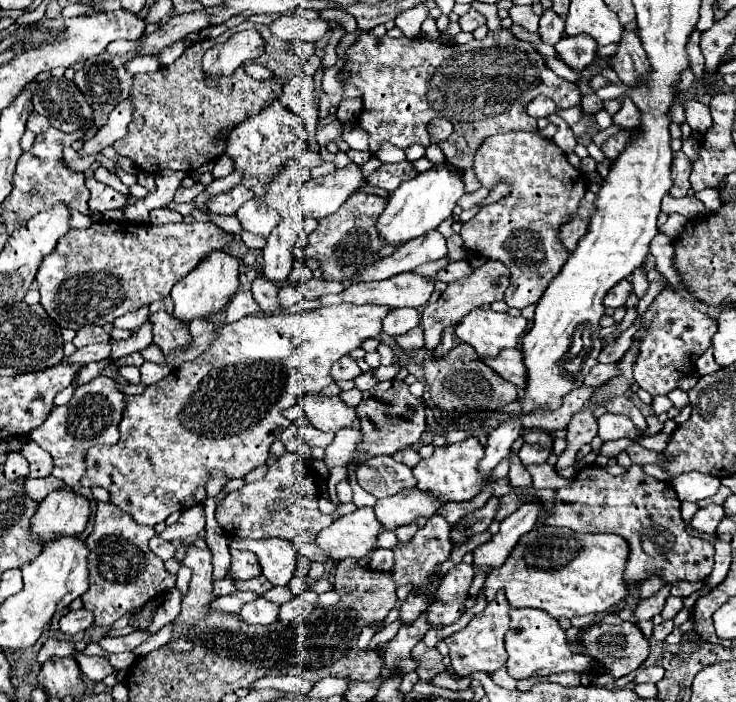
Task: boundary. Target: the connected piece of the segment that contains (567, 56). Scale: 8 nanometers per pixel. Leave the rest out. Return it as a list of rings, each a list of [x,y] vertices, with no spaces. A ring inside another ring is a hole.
[[[581,34],[581,36],[563,36],[561,42],[555,44],[555,50],[559,54],[559,58],[571,68],[571,70],[583,70],[587,68],[593,58],[595,58],[595,50],[597,50],[597,42],[593,42],[593,38]]]

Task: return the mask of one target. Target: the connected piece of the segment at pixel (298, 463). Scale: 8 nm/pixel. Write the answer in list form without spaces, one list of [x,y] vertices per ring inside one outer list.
[[[285,452],[281,458],[277,458],[275,464],[269,466],[267,474],[261,480],[249,482],[243,488],[231,492],[231,496],[225,496],[217,504],[215,520],[225,530],[227,536],[255,540],[271,536],[289,538],[295,542],[297,552],[301,556],[307,556],[309,560],[315,562],[325,562],[327,558],[315,546],[315,536],[319,534],[321,528],[329,526],[333,518],[323,516],[319,512],[317,498],[319,498],[317,474],[313,476],[297,454]]]

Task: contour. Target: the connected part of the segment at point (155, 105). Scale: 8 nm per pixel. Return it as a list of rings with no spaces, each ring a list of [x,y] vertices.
[[[223,34],[215,40],[191,44],[173,64],[161,66],[153,74],[137,74],[133,78],[129,94],[133,120],[127,136],[113,144],[121,156],[131,158],[147,174],[157,174],[165,168],[195,172],[225,152],[225,140],[217,140],[221,132],[229,132],[237,122],[261,112],[273,94],[271,80],[255,80],[245,72],[245,68],[239,68],[237,74],[231,76],[209,76],[201,70],[205,50],[225,38],[227,36]]]

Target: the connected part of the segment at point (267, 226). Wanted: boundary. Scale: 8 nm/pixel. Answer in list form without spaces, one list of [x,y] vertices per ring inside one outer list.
[[[259,198],[245,202],[245,206],[241,206],[241,210],[237,210],[237,218],[239,218],[243,230],[253,232],[257,236],[265,236],[265,238],[281,222],[281,216],[277,214],[277,210],[267,208]]]

